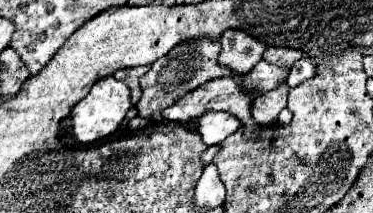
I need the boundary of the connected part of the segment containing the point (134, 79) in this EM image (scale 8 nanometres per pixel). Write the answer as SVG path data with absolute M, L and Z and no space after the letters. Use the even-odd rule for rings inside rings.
M132 67L132 69L124 69L124 83L128 83L128 87L132 89L132 103L136 103L138 99L140 99L140 95L142 95L142 89L140 89L140 77L144 75L144 73L148 73L148 69L150 67Z

